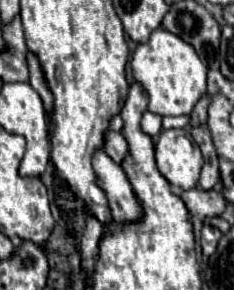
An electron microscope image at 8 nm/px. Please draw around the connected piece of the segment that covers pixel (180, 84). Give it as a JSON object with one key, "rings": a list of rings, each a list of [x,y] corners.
{"rings":[[[156,28],[146,44],[138,44],[132,58],[134,80],[148,94],[148,110],[158,116],[190,114],[202,94],[206,94],[206,72],[208,68],[200,62],[194,48],[164,28]]]}

